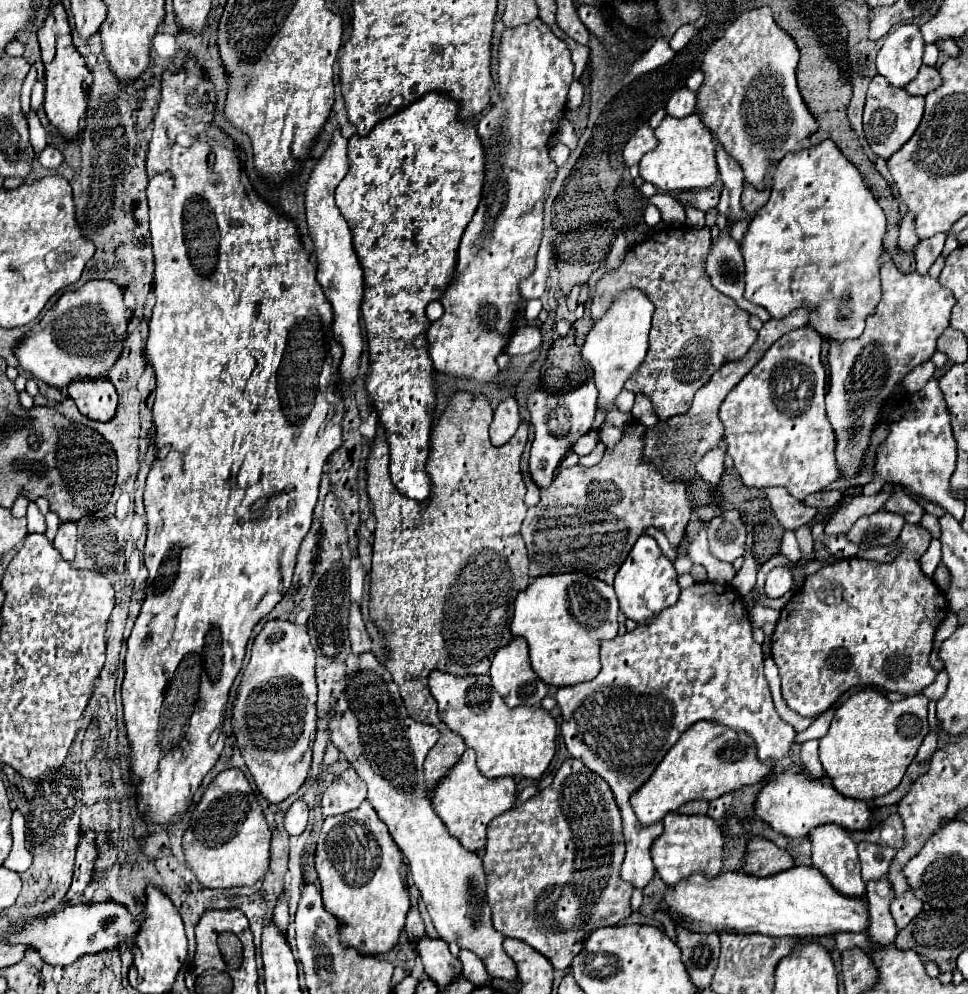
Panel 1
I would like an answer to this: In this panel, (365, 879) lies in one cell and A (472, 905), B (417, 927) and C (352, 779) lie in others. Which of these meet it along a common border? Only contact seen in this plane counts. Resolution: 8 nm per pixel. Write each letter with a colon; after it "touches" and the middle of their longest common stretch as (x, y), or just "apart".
A: touches (387, 827)
B: touches (405, 919)
C: touches (346, 812)

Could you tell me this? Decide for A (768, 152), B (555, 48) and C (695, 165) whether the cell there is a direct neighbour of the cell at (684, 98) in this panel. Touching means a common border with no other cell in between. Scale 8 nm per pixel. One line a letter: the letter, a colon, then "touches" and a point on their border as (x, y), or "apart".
A: touches (696, 102)
B: apart
C: touches (681, 117)

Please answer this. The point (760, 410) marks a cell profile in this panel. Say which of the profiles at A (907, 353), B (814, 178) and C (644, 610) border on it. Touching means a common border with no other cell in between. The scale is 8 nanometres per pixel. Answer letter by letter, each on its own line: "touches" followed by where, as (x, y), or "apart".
A: touches (833, 429)
B: touches (814, 330)
C: apart

